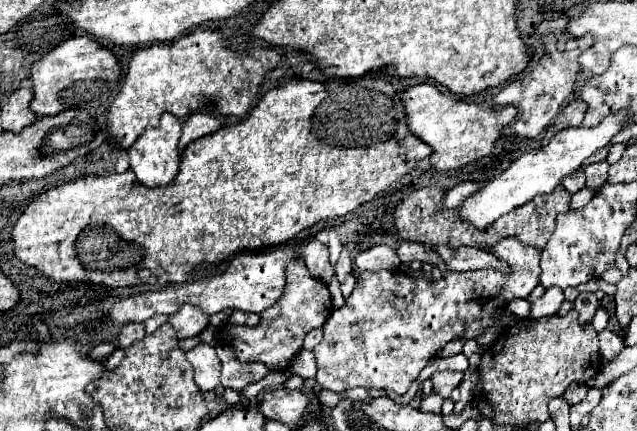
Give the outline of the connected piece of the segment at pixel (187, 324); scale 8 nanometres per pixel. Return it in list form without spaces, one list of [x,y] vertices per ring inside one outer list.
[[[183,304],[179,312],[169,316],[169,324],[175,328],[177,338],[183,340],[183,338],[191,338],[191,336],[201,334],[205,330],[205,326],[209,324],[209,316],[203,314],[201,310],[197,310],[195,306]]]

